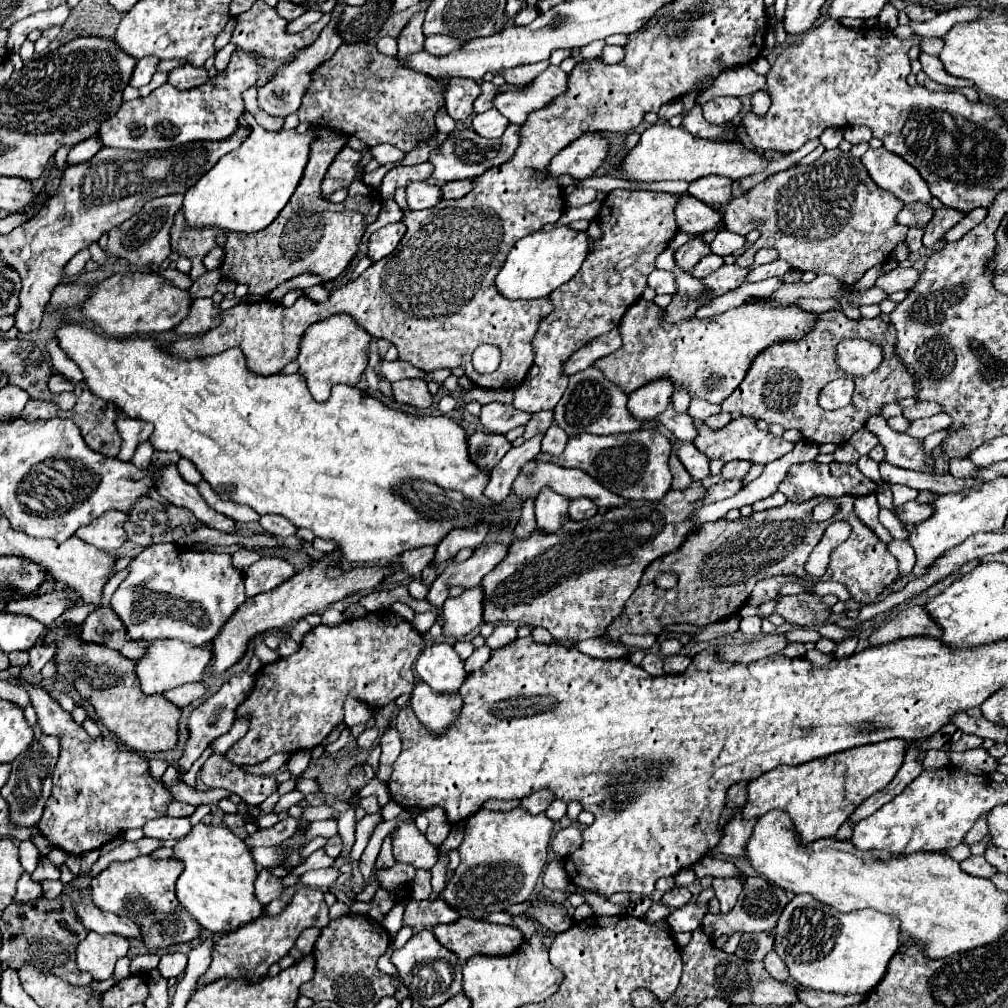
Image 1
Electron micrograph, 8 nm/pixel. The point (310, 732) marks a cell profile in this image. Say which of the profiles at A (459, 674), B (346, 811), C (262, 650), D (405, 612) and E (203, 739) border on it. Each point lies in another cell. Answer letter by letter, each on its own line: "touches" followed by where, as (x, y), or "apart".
A: touches (414, 664)
B: apart
C: touches (272, 662)
D: touches (398, 617)
E: touches (245, 697)

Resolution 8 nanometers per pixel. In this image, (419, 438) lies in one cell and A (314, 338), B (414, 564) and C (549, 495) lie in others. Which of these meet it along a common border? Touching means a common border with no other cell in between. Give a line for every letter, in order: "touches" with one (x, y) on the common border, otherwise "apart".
A: touches (330, 392)
B: touches (413, 549)
C: apart

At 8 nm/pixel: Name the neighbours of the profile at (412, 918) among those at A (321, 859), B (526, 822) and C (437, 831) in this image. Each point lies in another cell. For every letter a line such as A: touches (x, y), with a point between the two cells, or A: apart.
A: apart
B: touches (450, 906)
C: apart

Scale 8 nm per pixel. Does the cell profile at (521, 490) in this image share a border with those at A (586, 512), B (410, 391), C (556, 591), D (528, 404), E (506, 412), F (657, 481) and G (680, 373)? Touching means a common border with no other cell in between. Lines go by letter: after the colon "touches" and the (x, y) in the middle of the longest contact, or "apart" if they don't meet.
A: touches (587, 498)
B: apart
C: touches (619, 506)
D: apart
E: apart
F: touches (597, 480)
G: apart

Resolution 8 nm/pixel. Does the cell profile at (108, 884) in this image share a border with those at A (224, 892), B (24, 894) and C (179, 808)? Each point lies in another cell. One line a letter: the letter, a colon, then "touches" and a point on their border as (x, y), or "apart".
A: touches (177, 897)
B: apart
C: apart

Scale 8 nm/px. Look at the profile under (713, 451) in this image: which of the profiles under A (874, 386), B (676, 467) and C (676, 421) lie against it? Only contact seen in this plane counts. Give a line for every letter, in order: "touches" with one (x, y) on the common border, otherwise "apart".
A: touches (745, 416)
B: apart
C: touches (696, 431)

